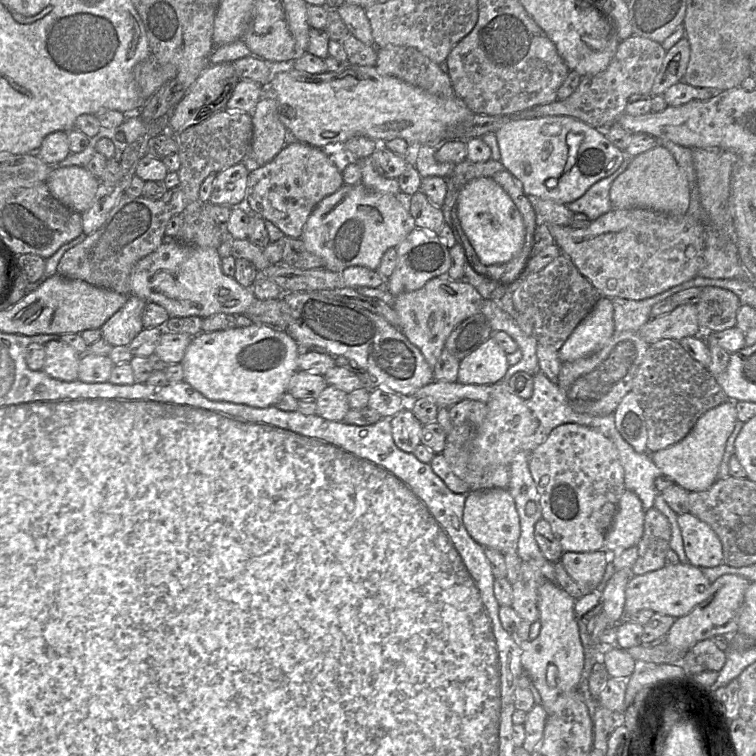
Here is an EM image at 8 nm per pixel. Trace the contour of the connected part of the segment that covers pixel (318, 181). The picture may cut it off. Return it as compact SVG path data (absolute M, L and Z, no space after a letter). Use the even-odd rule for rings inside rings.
M289 141L270 162L249 172L246 200L257 216L272 222L285 236L300 238L316 205L343 185L342 173L322 149Z

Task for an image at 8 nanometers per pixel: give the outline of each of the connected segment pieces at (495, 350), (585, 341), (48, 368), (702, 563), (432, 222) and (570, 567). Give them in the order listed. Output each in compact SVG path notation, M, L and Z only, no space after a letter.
M491 336L459 362L457 382L493 385L500 382L508 368L507 354Z
M602 297L558 351L559 360L572 362L597 351L615 332L611 298Z
M53 340L45 344L45 353L43 371L46 374L62 381L78 379L82 355L73 347L62 340Z
M689 512L677 515L677 523L690 564L703 568L723 563L721 541L708 524Z
M419 190L408 200L408 211L416 228L438 234L445 223L441 207L432 204Z
M605 549L593 552L564 552L560 561L585 595L593 592L601 583L610 554Z

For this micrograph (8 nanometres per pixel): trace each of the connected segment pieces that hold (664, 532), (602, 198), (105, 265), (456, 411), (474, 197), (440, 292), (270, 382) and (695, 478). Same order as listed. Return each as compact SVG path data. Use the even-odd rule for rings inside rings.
M651 507L645 512L644 531L637 544L638 557L631 567L631 574L642 575L664 567L670 539L668 519L658 509Z
M624 151L621 166L610 176L594 183L580 198L565 205L573 213L585 214L590 221L597 219L613 209L610 199L610 187L613 181L623 173L633 160L633 156Z
M180 185L168 189L158 200L147 199L143 195L132 197L124 193L109 212L103 225L64 253L58 263L57 273L123 295L130 295L131 273L134 266L167 240L167 223L174 215L181 214L185 207L186 197Z
M463 400L448 408L449 417L452 422L452 430L446 436L446 446L442 455L449 463L452 471L468 485L470 491L492 488L508 489L510 483L509 466L474 463L474 455L470 451L470 441L481 427L487 412L487 405L475 400Z
M491 177L472 179L460 189L456 213L465 236L485 266L510 262L521 252L525 241L522 215L510 196Z
M447 274L430 279L420 289L394 297L393 309L400 320L400 330L423 354L433 368L453 329L465 319L481 312L483 297L469 283L453 280Z
M253 323L192 336L180 363L184 381L206 398L266 408L274 405L288 391L291 378L299 370L297 358L301 351L285 331Z
M728 400L705 412L681 441L652 453L651 458L660 472L679 487L688 492L707 490L718 480L718 470L726 442L737 420L735 402Z

